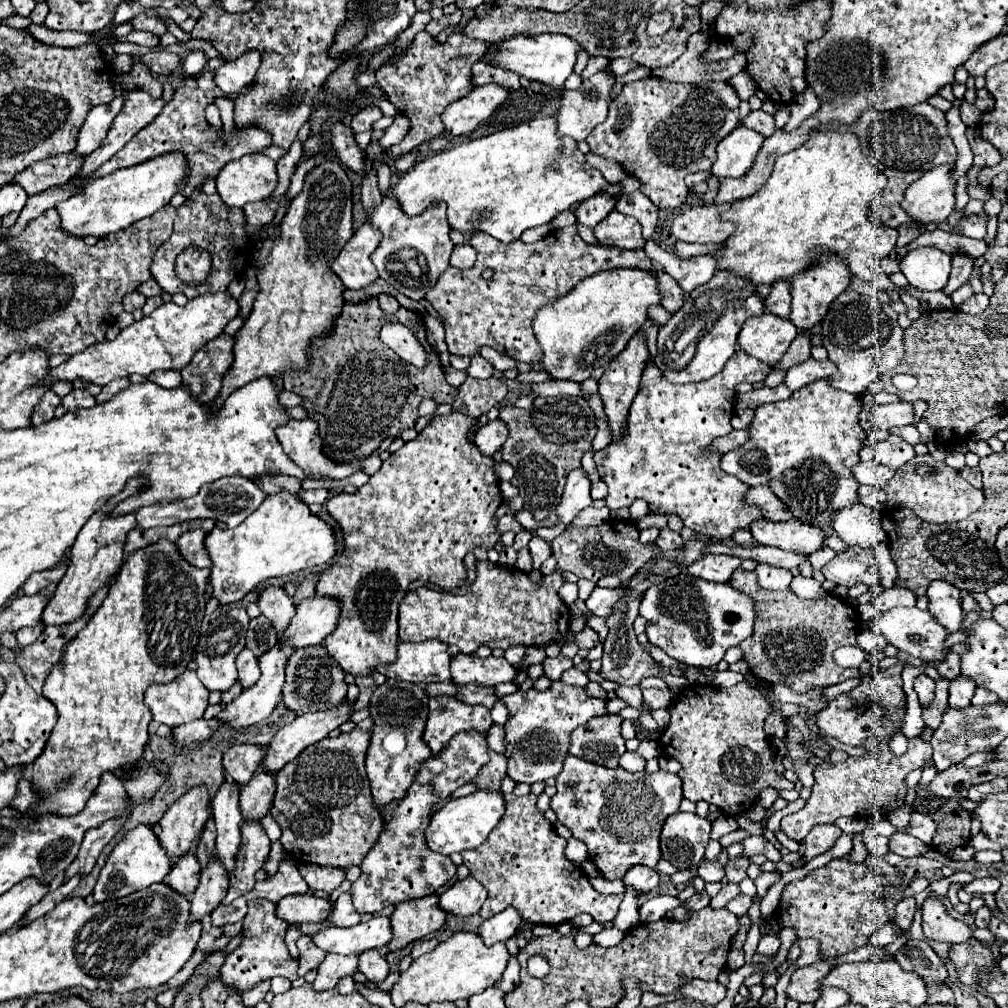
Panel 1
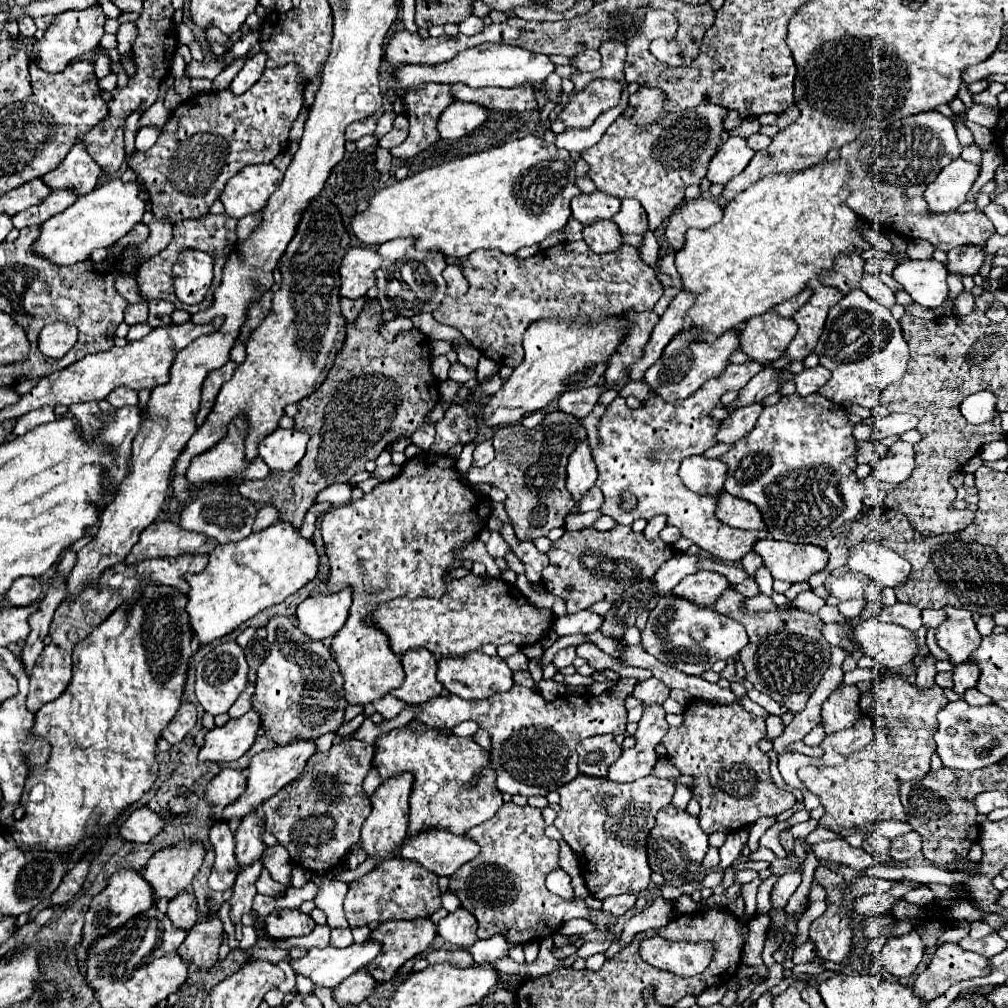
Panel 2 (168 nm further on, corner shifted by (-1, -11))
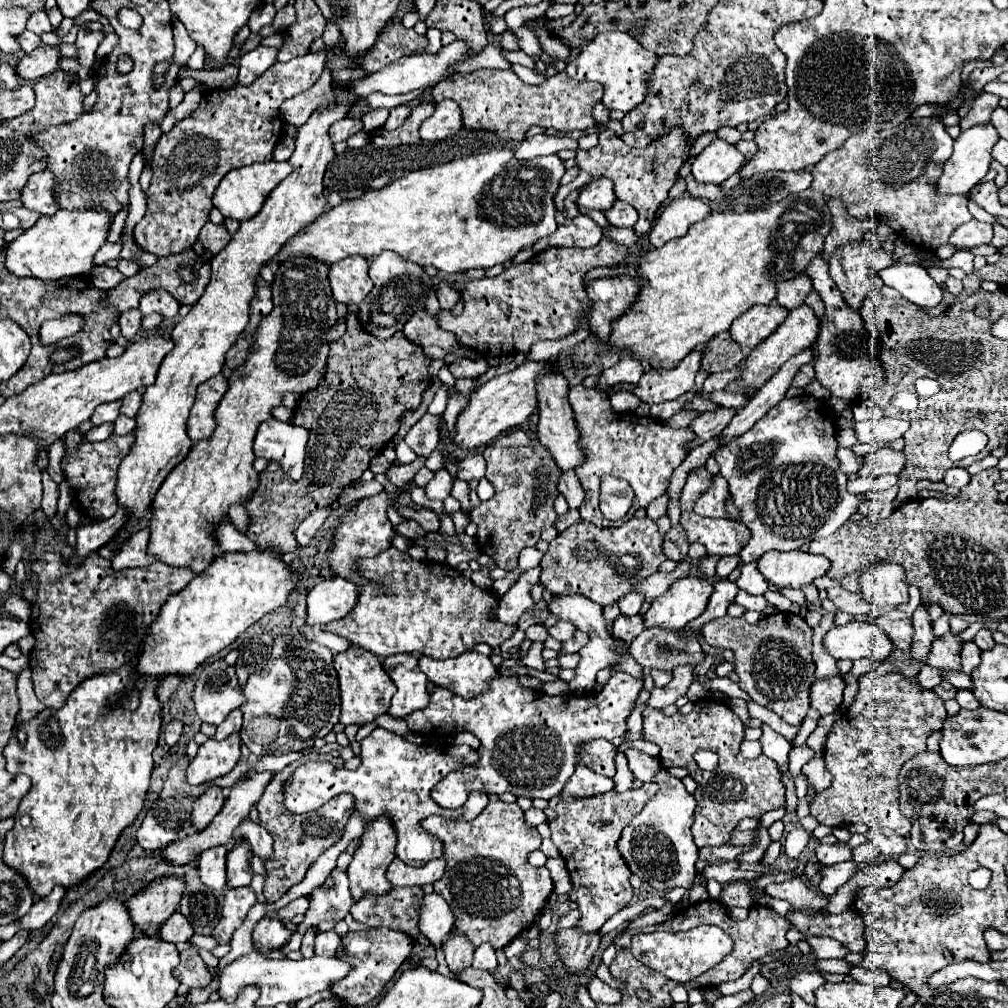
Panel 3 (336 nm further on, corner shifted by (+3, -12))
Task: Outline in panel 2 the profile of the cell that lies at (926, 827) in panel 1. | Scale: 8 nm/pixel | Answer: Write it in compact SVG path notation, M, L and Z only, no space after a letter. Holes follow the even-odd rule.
M909 831L893 839L889 853L895 861L907 861L921 855L921 845L923 845L921 835L917 831Z

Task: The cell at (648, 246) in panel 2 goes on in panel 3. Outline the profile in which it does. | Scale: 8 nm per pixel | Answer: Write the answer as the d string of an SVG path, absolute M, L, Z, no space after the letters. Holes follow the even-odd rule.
M607 226L603 230L605 238L613 238L617 244L623 244L623 246L633 246L637 242L637 234L631 230L631 228L617 228L617 226Z

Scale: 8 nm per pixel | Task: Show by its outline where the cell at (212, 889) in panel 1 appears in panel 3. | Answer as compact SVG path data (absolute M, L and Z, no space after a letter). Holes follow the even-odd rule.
M187 948L185 952L181 952L181 962L175 968L175 978L179 978L181 984L193 990L193 988L209 986L213 980L213 974L209 972L201 956L193 948Z

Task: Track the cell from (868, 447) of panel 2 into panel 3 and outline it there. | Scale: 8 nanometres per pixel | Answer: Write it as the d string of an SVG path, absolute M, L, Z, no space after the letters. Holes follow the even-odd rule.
M839 446L839 450L837 450L837 458L841 460L841 470L849 476L849 474L855 474L859 468L861 468L861 456L857 456L857 454L853 454L849 448L843 448L843 446Z

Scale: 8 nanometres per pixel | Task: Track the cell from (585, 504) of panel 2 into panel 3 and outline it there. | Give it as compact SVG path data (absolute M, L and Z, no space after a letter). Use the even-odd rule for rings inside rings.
M573 470L569 472L563 472L561 478L559 478L559 484L557 484L559 492L565 494L567 502L569 502L569 508L579 508L581 502L583 502L583 488L575 476Z

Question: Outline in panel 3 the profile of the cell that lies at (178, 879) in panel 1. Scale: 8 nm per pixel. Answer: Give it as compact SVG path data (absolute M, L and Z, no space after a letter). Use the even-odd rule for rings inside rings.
M175 912L175 914L161 926L159 936L161 936L161 940L171 942L171 944L185 944L185 942L191 940L193 928L191 928L191 924L187 922L185 916L181 916L179 912Z

